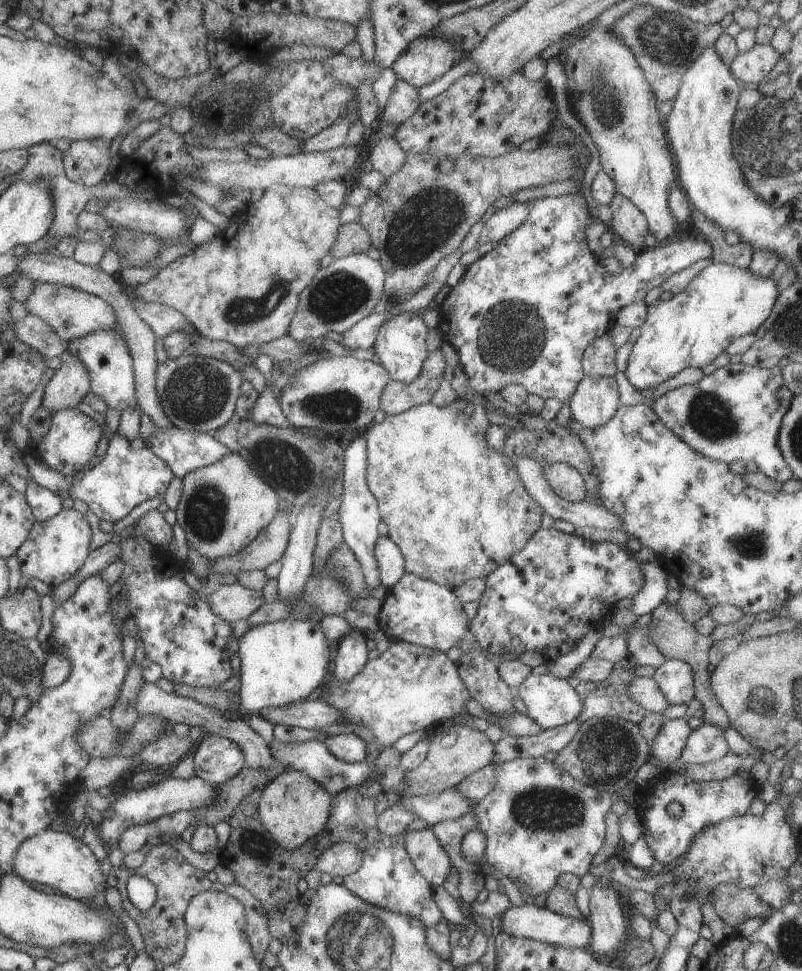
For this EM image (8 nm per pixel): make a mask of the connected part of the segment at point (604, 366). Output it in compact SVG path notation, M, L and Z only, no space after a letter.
M608 332L601 334L585 348L581 366L585 374L592 377L612 377L615 374L615 346L609 340Z

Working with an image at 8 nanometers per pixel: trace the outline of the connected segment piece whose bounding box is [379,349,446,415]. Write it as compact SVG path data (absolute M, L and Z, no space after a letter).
M440 349L427 353L419 376L407 384L390 379L380 396L380 409L385 415L396 415L414 406L429 403L443 378L445 358Z

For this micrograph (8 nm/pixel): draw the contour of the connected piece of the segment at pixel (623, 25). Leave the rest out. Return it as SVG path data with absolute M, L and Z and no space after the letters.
M637 4L627 10L615 24L607 27L607 30L631 50L637 64L648 78L682 75L693 64L693 60L697 60L707 46L714 46L715 40L724 33L719 23L706 25L643 4Z

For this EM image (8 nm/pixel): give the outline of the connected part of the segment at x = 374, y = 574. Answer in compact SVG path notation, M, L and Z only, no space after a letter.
M364 436L353 439L345 448L345 466L343 466L343 476L341 476L341 486L343 491L340 496L340 504L338 508L338 519L341 524L341 538L355 554L359 566L361 566L361 574L365 580L365 586L369 590L380 586L379 570L373 558L373 544L379 537L378 524L381 522L377 502L366 483L366 466L367 452L366 440Z

